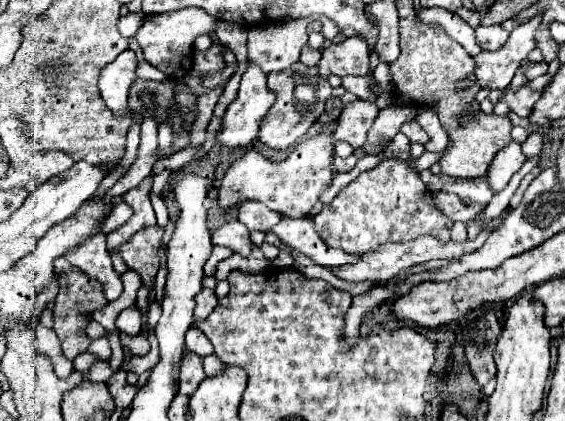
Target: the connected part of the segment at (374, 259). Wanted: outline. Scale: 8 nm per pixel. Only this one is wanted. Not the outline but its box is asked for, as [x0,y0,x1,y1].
[332,230,488,282]

